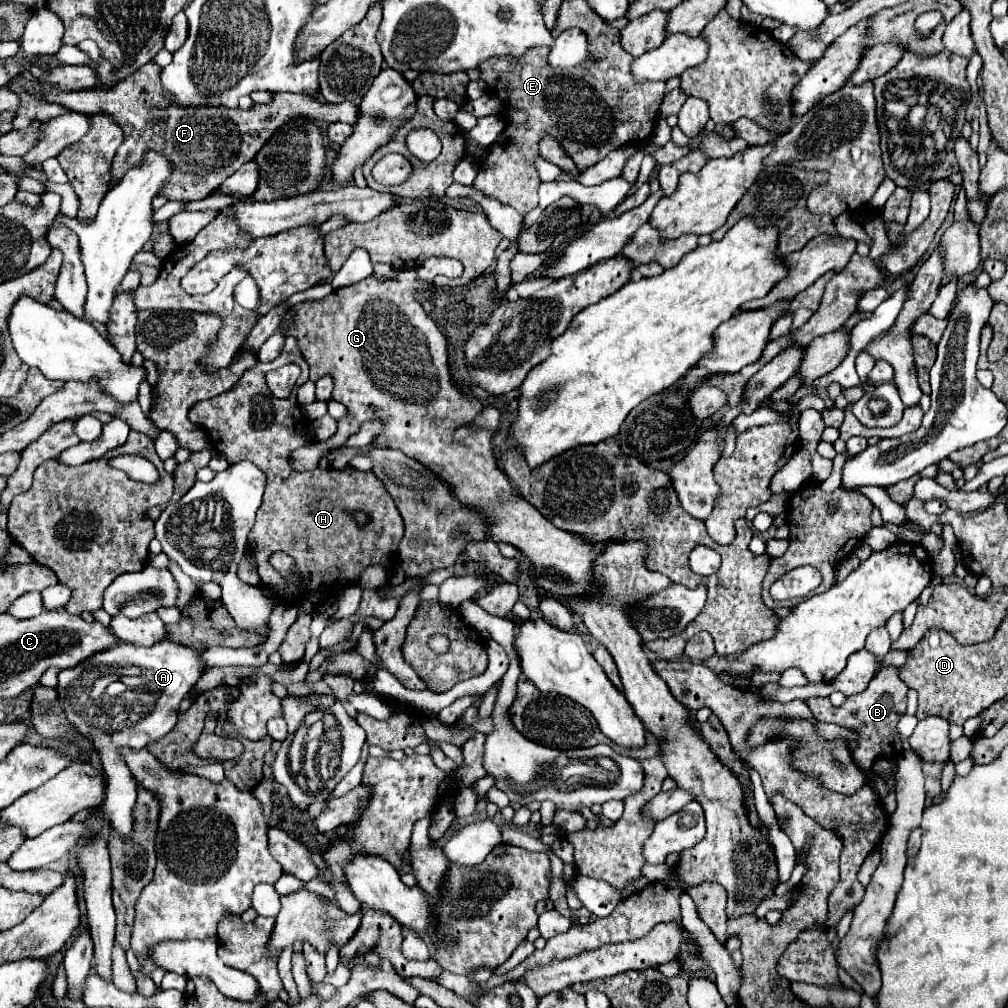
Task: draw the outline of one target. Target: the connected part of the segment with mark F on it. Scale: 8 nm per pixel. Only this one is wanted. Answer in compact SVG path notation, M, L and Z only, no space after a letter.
M147 63L127 79L123 79L113 89L87 89L87 91L59 91L39 83L41 93L47 101L61 103L73 111L99 111L105 109L113 115L115 123L125 133L125 143L117 149L111 163L109 187L115 187L127 169L141 165L145 151L153 149L157 153L169 155L173 161L173 175L169 183L161 189L161 195L169 201L195 201L209 197L229 175L233 175L243 163L253 161L253 155L265 145L265 141L289 119L303 115L325 123L357 123L359 107L345 101L339 105L319 103L307 95L271 93L267 105L253 105L251 109L229 109L229 107L177 107L171 95L165 95L161 87L161 67L157 63Z

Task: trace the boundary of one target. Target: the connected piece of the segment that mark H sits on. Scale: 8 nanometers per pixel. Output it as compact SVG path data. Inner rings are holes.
M291 337L285 339L281 357L247 369L233 389L191 407L189 419L207 429L213 447L223 453L229 463L247 459L267 475L267 488L257 511L257 521L249 533L249 551L255 555L259 577L277 587L285 579L281 579L281 575L269 565L269 555L275 551L291 555L297 563L297 573L303 585L289 595L289 601L309 599L315 603L319 595L329 599L329 595L335 595L339 585L347 587L359 581L359 575L367 565L381 563L387 569L393 569L393 565L397 565L397 545L403 535L403 519L393 497L371 471L355 473L347 467L341 471L315 469L295 473L291 469L289 453L307 445L301 435L305 415L295 399L295 389L287 399L277 399L265 383L267 371L287 363L297 363L299 367L305 367L305 373L309 373L309 365L299 355L297 341ZM349 509L365 509L369 523L359 527L353 517L347 515Z

